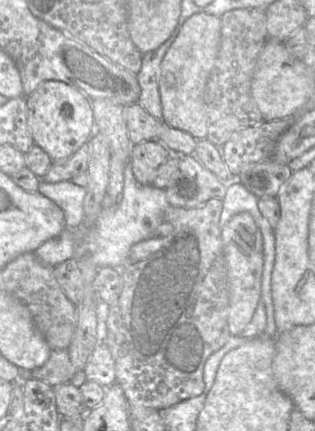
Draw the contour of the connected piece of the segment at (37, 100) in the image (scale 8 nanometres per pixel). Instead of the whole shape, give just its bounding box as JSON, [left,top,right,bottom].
[26,80,95,161]

